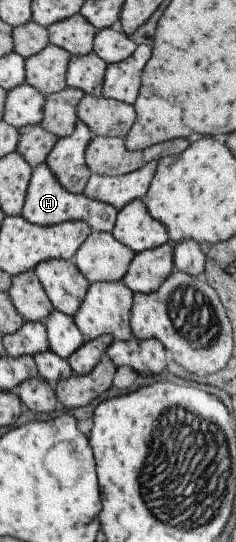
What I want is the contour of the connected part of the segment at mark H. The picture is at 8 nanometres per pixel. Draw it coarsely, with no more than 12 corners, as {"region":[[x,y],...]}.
{"region":[[44,162],[31,173],[22,216],[53,226],[85,221],[111,232],[119,210],[64,189]]}

